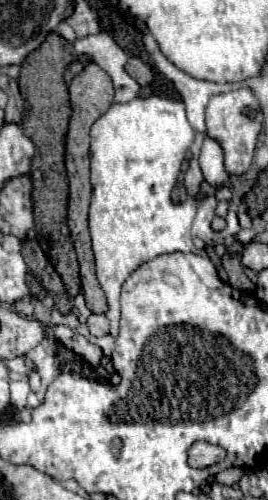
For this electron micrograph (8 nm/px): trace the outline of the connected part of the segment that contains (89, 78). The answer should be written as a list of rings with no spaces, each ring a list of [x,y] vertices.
[[[88,63],[82,73],[78,73],[70,83],[70,103],[72,103],[72,117],[70,117],[70,129],[66,137],[66,169],[70,179],[70,207],[68,207],[68,227],[70,235],[74,239],[74,249],[80,263],[80,277],[82,277],[82,293],[86,297],[86,307],[92,313],[106,313],[108,301],[104,297],[104,291],[96,279],[94,273],[94,253],[90,245],[90,233],[88,233],[88,205],[90,205],[90,127],[92,123],[102,117],[108,107],[114,103],[114,87],[112,79],[106,71],[102,71],[96,63]]]

